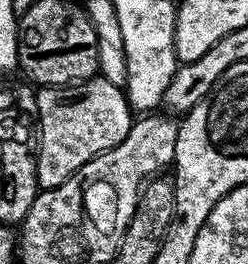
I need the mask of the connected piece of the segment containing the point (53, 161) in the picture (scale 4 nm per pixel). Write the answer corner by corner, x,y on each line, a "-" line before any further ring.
101,77
84,79
82,83
68,83
65,87
40,86
35,92
35,104
39,110
37,116
39,125
37,181
44,191
51,191
57,185
61,185
69,177
73,177
73,173
77,173
81,165
93,161
93,157
125,141
125,133
129,133
133,122
133,108
127,101
124,88
113,85

